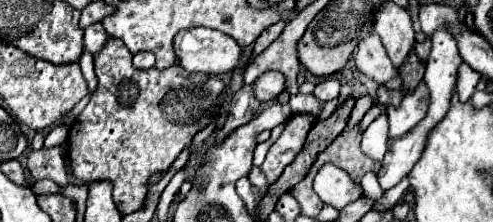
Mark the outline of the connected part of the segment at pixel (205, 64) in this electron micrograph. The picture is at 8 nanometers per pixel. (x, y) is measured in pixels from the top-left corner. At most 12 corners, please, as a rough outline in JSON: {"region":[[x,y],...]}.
{"region":[[208,27],[180,31],[180,67],[210,75],[232,71],[242,47]]}

